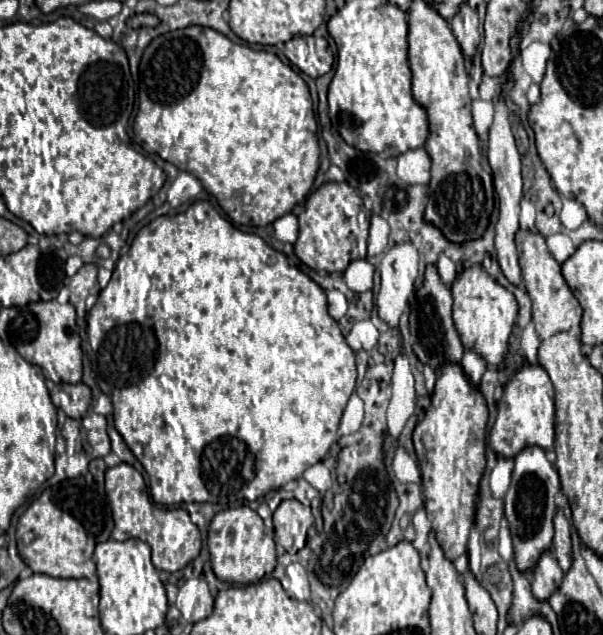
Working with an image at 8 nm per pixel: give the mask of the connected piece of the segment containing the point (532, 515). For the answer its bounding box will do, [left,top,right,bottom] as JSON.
[504,447,560,573]

